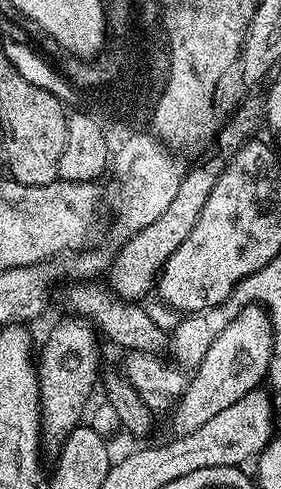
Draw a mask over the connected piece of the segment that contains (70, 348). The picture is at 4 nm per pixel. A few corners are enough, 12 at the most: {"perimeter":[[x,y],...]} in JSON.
{"perimeter":[[65,316],[38,349],[42,449],[59,454],[97,388],[98,333]]}

